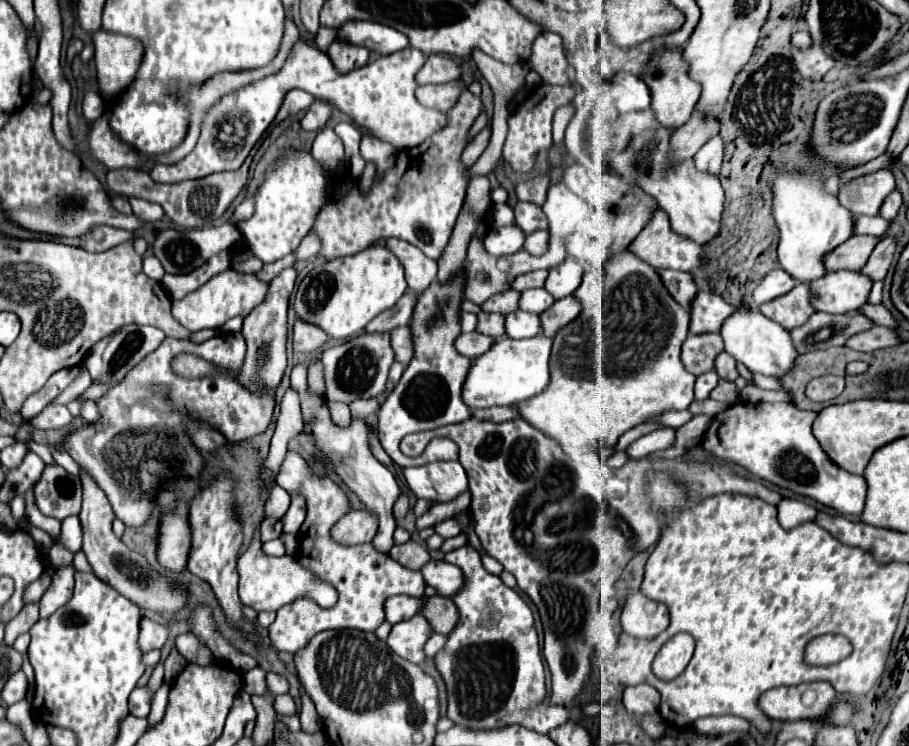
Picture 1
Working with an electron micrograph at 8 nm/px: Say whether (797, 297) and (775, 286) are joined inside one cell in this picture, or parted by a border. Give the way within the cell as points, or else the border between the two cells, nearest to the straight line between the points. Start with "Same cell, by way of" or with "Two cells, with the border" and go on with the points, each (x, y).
Two cells, with the border (758, 306), (774, 301), (776, 298), (789, 293), (798, 283)

